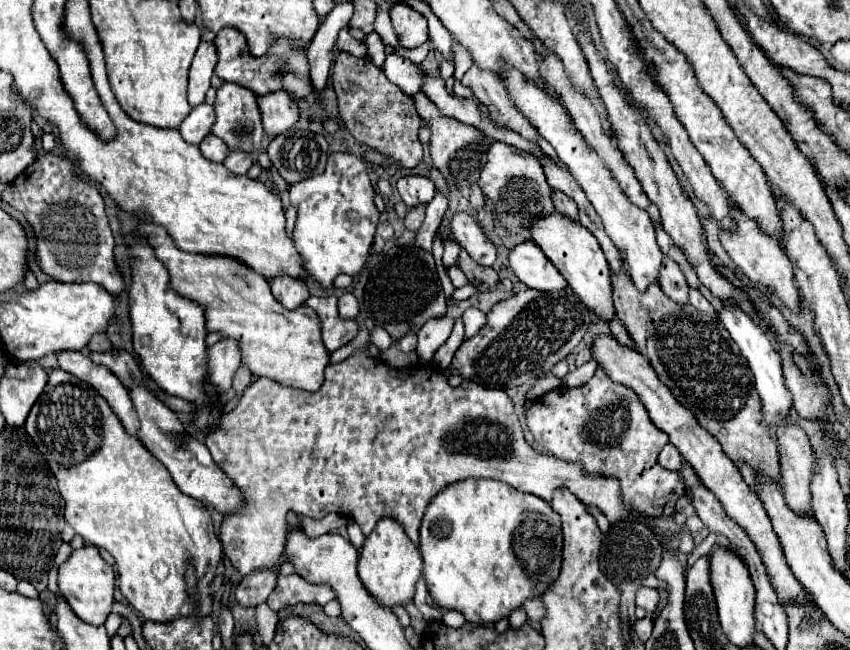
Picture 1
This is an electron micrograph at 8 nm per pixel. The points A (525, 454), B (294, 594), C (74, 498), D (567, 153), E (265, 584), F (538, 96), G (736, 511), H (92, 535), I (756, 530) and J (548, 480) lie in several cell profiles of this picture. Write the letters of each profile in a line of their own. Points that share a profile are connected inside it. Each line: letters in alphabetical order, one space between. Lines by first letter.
A J
B
C H
D F
E
G I

